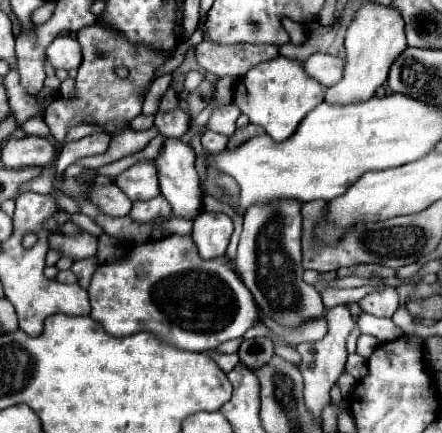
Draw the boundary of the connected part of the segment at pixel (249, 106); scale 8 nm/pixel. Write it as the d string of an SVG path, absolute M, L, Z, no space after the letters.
M275 57L271 61L263 61L247 71L235 87L233 103L249 117L253 125L259 125L271 135L275 141L289 139L303 117L323 101L325 89L311 79L299 61L291 61L287 57Z

